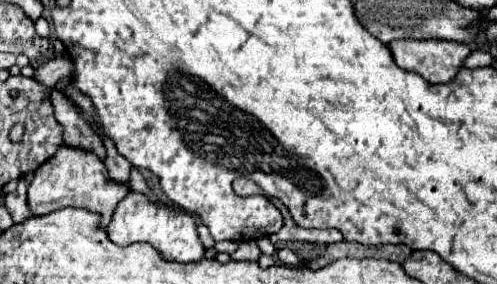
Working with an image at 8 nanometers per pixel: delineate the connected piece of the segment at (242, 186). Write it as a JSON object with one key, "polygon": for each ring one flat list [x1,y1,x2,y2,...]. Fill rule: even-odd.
{"polygon":[[236,178,234,180,234,192,238,194,238,196,254,196,254,194,264,194,262,192,262,188,260,186,256,186,252,180,248,180,248,178]]}

